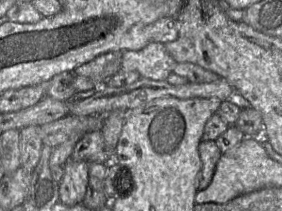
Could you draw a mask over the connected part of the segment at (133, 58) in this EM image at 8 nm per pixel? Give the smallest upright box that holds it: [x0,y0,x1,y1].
[121,42,176,81]

